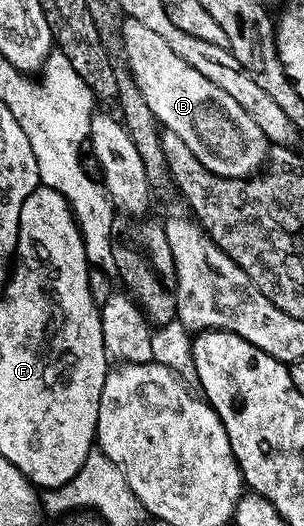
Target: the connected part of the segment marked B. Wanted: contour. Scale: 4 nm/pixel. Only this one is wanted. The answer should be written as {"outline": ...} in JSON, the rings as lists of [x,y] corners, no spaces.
{"outline":[[[126,17],[122,33],[128,67],[158,125],[165,132],[180,135],[184,147],[192,151],[203,167],[217,177],[249,179],[267,164],[268,142],[264,131],[260,131],[256,119],[252,119],[228,91],[220,91],[212,79],[204,79],[196,67],[188,67],[160,35],[144,27],[144,23]]]}

